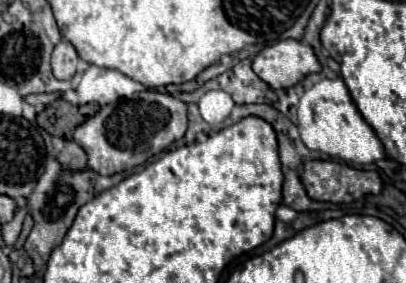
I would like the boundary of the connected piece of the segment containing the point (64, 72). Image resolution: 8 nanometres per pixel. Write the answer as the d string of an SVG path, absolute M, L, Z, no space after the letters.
M59 42L51 54L51 68L57 80L71 80L75 76L79 56L69 42Z

